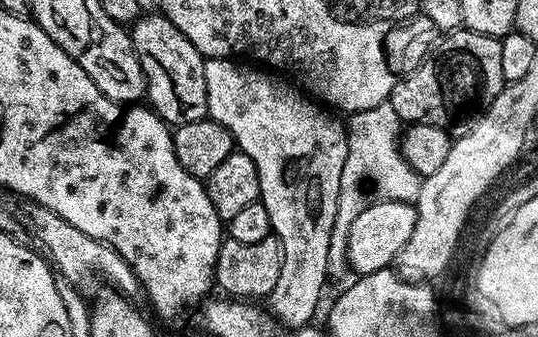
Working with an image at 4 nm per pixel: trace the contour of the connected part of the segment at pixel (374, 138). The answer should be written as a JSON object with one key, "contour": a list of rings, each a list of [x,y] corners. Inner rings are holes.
{"contour":[[[393,97],[380,100],[359,110],[348,110],[341,115],[344,132],[348,136],[348,156],[340,176],[336,208],[332,212],[331,235],[342,236],[352,218],[372,204],[381,202],[413,203],[419,179],[402,166],[395,149],[395,130],[400,115]]]}

